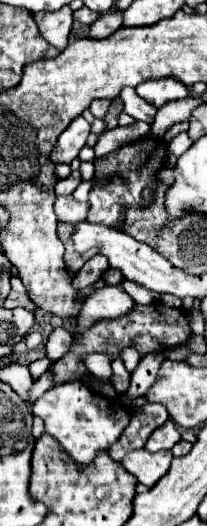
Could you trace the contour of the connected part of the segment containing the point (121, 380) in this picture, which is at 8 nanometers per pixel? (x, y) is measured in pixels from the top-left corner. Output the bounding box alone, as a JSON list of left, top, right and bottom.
[109,358,131,392]

